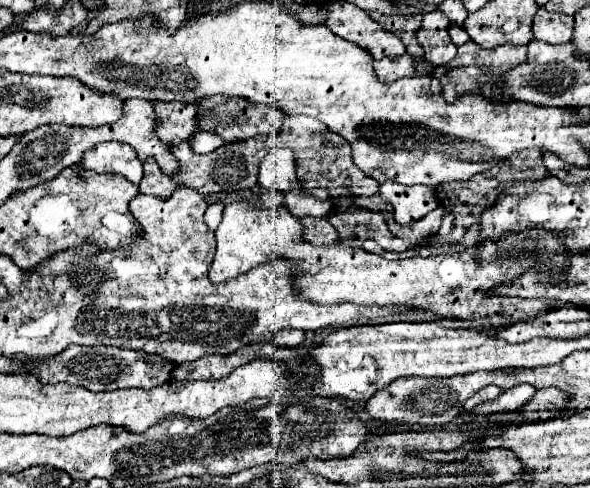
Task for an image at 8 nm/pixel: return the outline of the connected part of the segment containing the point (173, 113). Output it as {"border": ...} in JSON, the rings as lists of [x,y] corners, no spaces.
{"border":[[[156,101],[154,103],[156,111],[156,135],[164,141],[164,145],[174,147],[182,141],[188,141],[190,135],[194,133],[194,103],[178,103],[178,101]]]}

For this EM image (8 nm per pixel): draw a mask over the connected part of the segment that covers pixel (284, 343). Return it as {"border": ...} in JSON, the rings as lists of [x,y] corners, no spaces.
{"border":[[[284,329],[276,333],[274,343],[280,347],[300,347],[304,343],[304,331],[300,329]]]}

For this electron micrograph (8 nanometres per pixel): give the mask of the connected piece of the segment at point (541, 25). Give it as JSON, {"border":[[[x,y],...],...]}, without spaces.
{"border":[[[546,7],[538,9],[538,15],[534,17],[534,39],[540,39],[550,45],[562,45],[568,43],[572,37],[574,17],[562,15],[562,13],[550,13]]]}

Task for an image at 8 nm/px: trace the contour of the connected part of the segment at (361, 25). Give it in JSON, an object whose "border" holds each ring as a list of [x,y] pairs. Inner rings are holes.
{"border":[[[338,1],[328,3],[328,9],[330,15],[326,19],[326,27],[338,37],[344,37],[346,41],[364,45],[374,55],[374,59],[404,55],[406,47],[402,45],[402,41],[394,33],[380,29],[380,25],[372,21],[370,15],[360,7],[346,1]],[[342,5],[348,7],[342,9]]]}

